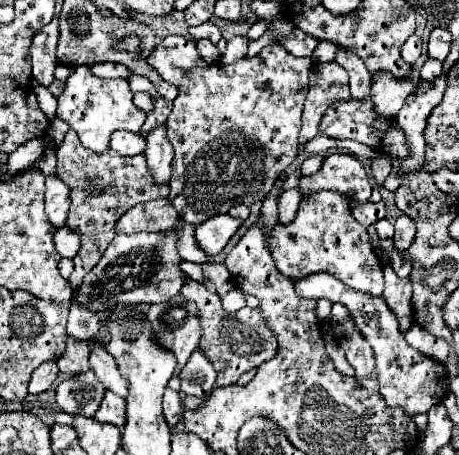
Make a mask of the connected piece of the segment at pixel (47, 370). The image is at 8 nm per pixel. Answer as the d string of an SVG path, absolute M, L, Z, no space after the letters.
M48 362L48 364L40 366L38 370L34 370L34 374L32 374L32 378L30 378L30 384L28 384L30 394L48 390L50 384L54 382L54 376L56 376L56 374L58 374L58 368L56 368L54 362Z

